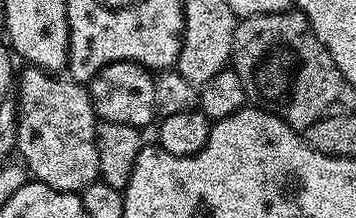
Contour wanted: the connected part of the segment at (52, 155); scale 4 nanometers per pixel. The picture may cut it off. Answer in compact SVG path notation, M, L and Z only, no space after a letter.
M35 67L25 68L25 73L18 77L18 89L20 85L20 105L16 109L16 149L18 150L19 160L26 166L29 174L35 180L46 183L46 187L54 187L58 191L66 191L67 193L79 193L85 189L90 183L98 180L100 168L98 167L98 147L96 146L96 126L98 118L92 110L92 100L88 98L88 90L83 84L77 83L64 75L53 75L47 73L45 69Z

